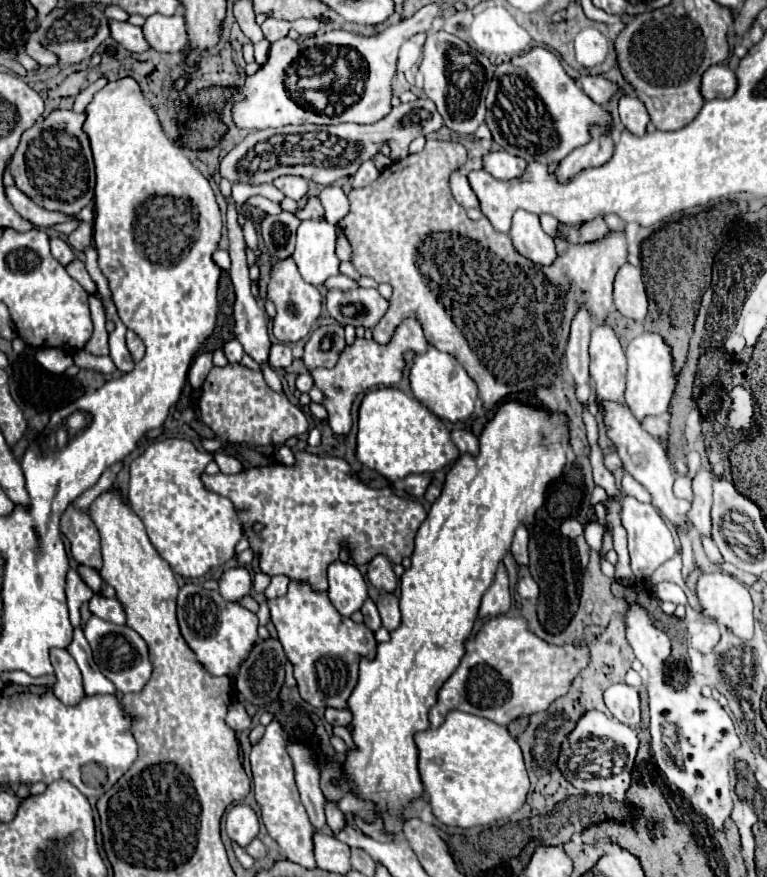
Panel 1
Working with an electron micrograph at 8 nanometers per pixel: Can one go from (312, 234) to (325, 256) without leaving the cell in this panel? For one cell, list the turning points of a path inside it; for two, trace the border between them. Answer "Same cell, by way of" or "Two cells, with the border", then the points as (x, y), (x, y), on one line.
Same cell, by way of (315, 247)

